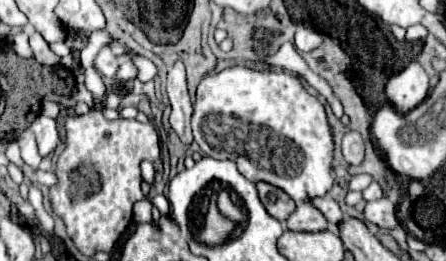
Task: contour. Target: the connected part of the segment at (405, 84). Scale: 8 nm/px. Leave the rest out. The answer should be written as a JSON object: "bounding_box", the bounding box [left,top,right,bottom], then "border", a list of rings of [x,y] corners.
{"bounding_box":[385,62,429,114],"border":[[[411,62],[405,70],[393,74],[385,84],[387,102],[399,112],[407,114],[409,110],[417,108],[429,94],[429,76],[417,64]]]}

